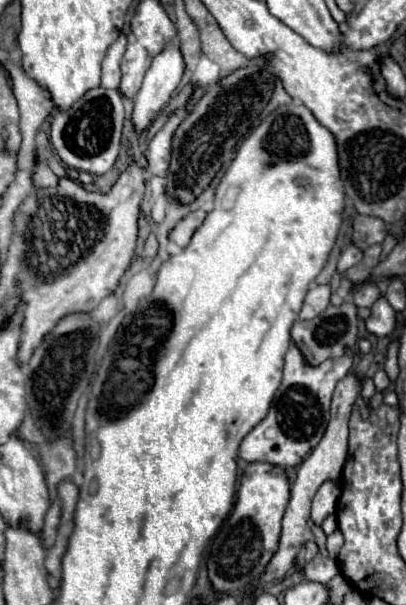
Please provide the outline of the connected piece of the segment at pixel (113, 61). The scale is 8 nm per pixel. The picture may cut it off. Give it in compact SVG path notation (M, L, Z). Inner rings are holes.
M120 33L120 37L108 47L108 53L102 61L102 87L116 89L120 83L120 59L126 47L126 35Z

